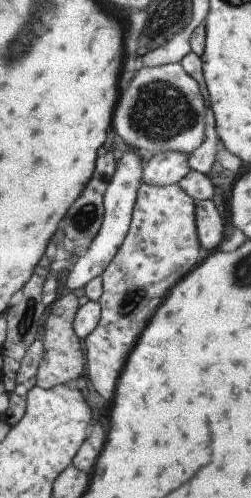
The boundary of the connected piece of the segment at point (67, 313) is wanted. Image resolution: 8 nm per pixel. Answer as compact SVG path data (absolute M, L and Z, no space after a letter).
M68 293L61 295L51 305L50 317L47 317L46 333L43 334L42 340L45 343L45 356L40 362L38 370L37 385L44 389L50 389L60 384L76 384L76 379L86 371L87 359L84 359L84 351L82 351L82 341L76 333L73 323L75 317L80 311L80 301L76 293Z

